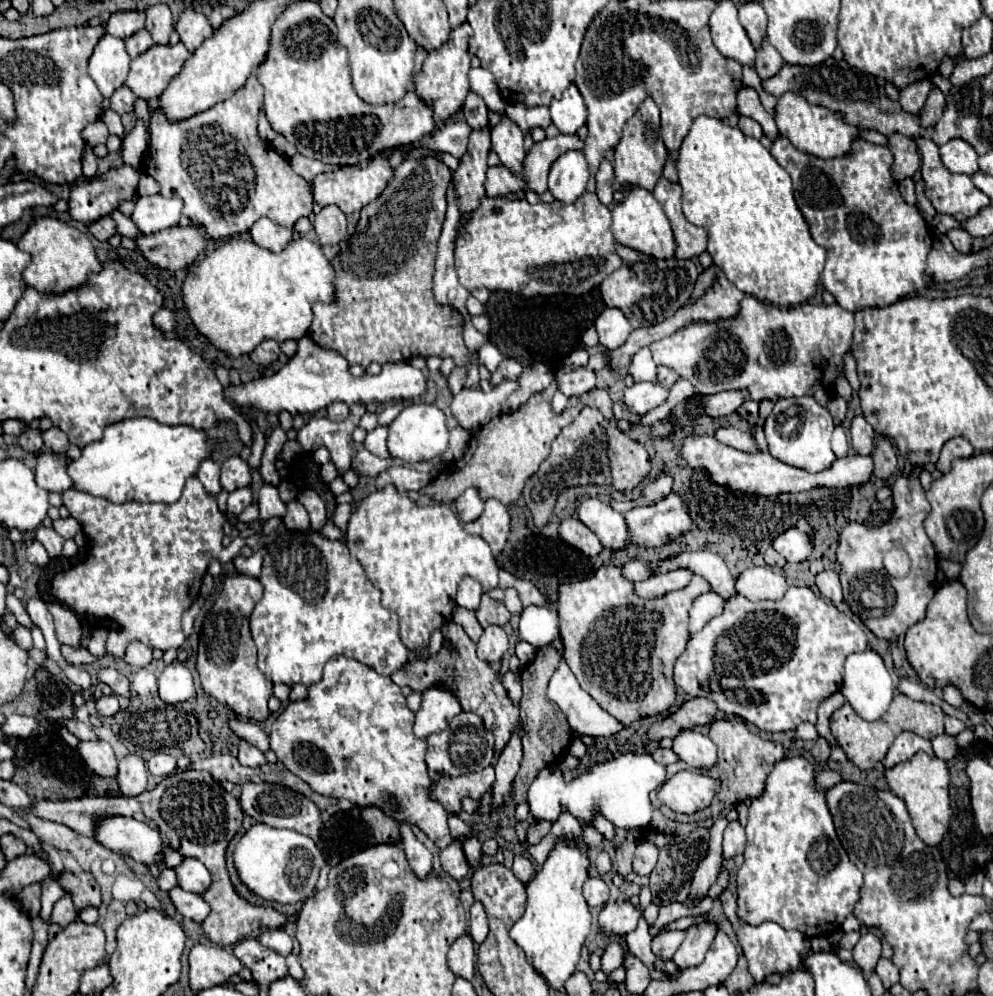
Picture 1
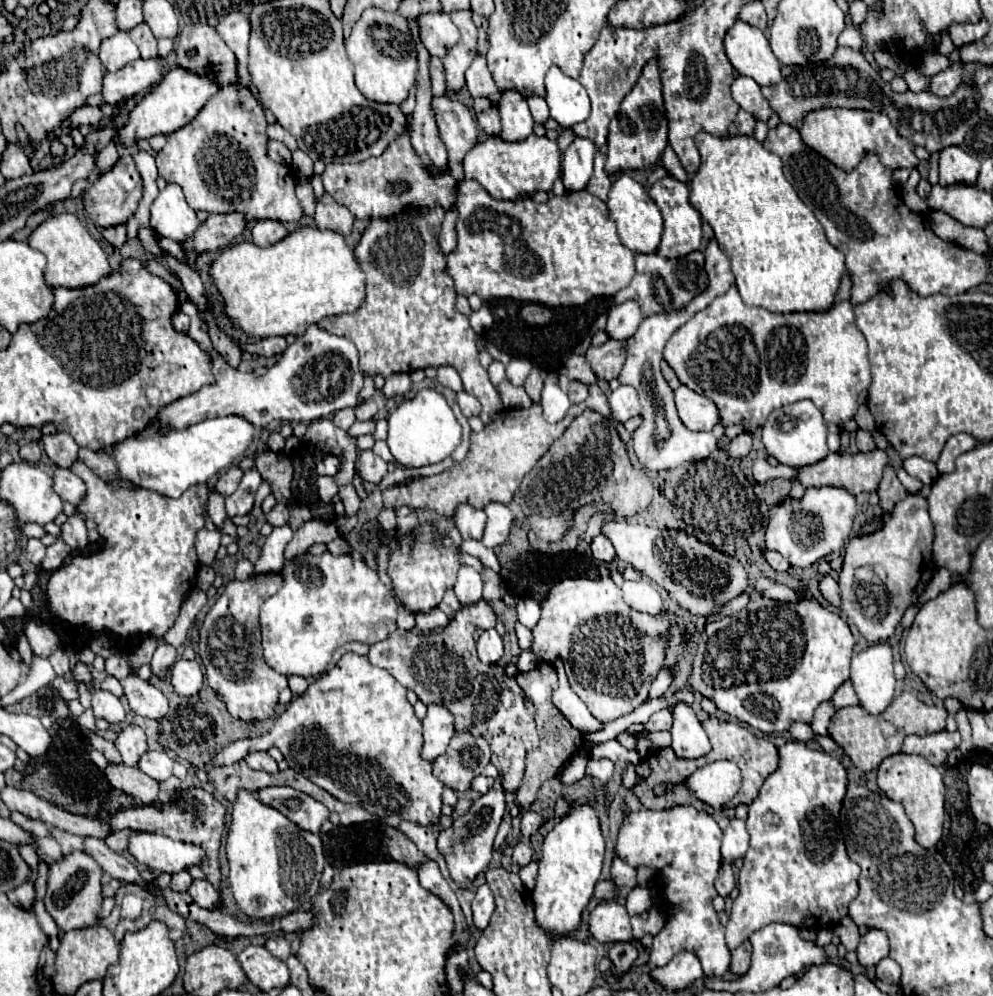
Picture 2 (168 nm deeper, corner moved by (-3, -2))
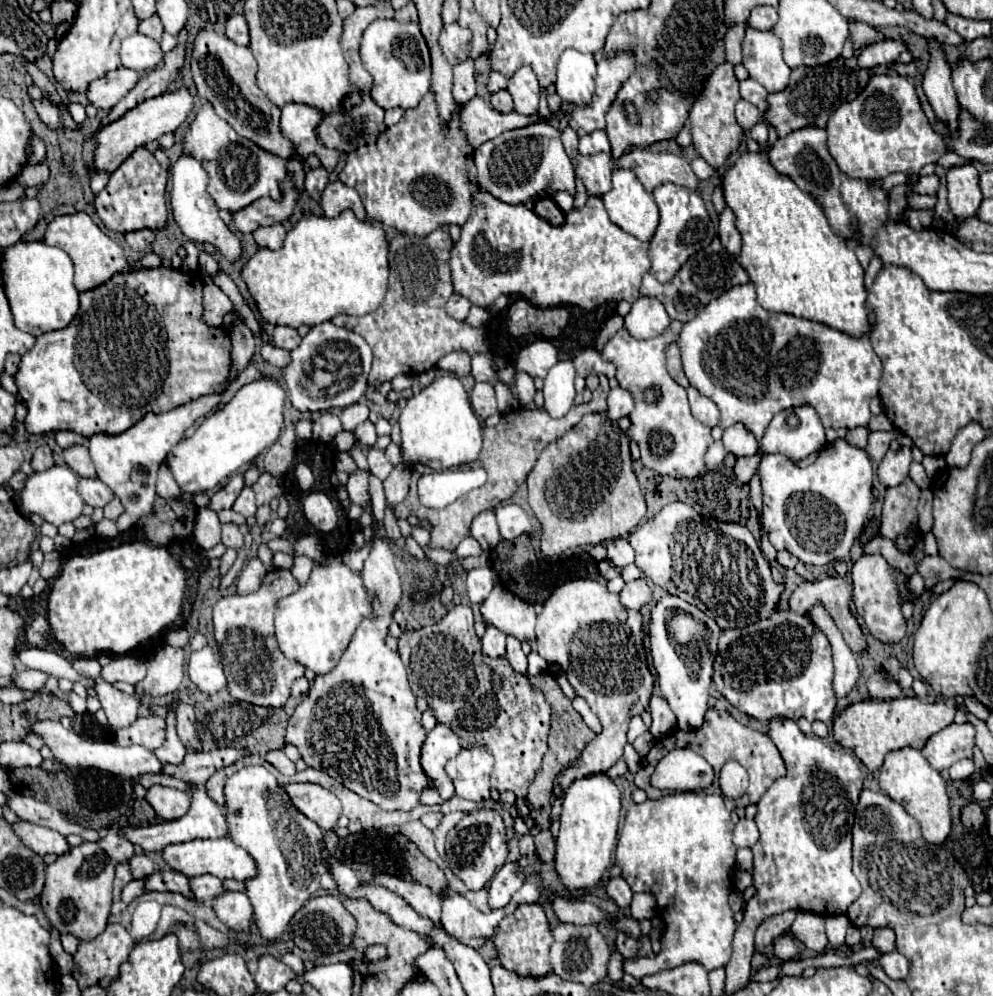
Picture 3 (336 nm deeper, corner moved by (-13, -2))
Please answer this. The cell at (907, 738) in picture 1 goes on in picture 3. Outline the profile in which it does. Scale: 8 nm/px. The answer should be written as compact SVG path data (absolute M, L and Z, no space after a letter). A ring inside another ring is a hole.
M950 724L938 734L930 736L926 746L922 748L924 758L936 770L948 770L954 762L962 758L972 758L974 748L974 726L972 724ZM944 732L944 744L942 744Z

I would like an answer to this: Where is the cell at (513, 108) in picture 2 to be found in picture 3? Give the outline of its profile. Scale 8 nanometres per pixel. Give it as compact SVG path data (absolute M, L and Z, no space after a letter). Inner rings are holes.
M522 66L510 80L508 80L508 92L514 100L514 110L524 116L536 116L538 114L538 100L540 100L540 86L532 72L532 68Z

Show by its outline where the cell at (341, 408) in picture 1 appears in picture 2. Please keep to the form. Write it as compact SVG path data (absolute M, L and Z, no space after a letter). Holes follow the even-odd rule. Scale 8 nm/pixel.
M346 408L346 410L338 410L332 418L332 422L342 428L342 430L348 430L354 422L356 422L356 416L354 416L354 410L352 408Z

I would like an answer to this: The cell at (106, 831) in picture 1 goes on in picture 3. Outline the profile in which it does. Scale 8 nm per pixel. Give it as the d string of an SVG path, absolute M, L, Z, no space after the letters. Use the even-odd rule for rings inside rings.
M216 838L216 840L190 840L190 842L180 842L180 844L170 844L166 846L160 856L164 858L166 864L170 864L174 870L182 872L184 876L202 876L202 874L212 874L216 878L236 878L244 882L246 878L252 878L256 874L256 864L252 856L236 846L230 838Z

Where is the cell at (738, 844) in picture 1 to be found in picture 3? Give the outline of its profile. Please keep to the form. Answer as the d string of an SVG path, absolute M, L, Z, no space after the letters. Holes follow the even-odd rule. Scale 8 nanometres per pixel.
M742 818L734 828L734 844L738 848L752 848L758 842L758 828L754 820Z

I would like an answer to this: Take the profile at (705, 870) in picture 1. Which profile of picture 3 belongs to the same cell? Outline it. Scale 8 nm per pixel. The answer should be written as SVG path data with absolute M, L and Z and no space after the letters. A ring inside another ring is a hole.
M678 792L664 796L660 800L646 800L644 804L634 804L624 820L624 826L618 836L616 848L616 864L622 868L622 878L628 882L632 892L652 892L656 896L658 910L656 914L664 920L666 930L660 938L662 950L652 957L637 957L626 960L624 973L637 980L655 974L658 970L676 968L684 962L700 962L706 970L714 970L726 966L732 950L732 936L736 930L734 914L728 906L728 894L732 886L730 874L734 872L734 856L736 846L732 844L734 824L730 820L730 812L724 806L722 796L718 794L694 794L694 792Z

